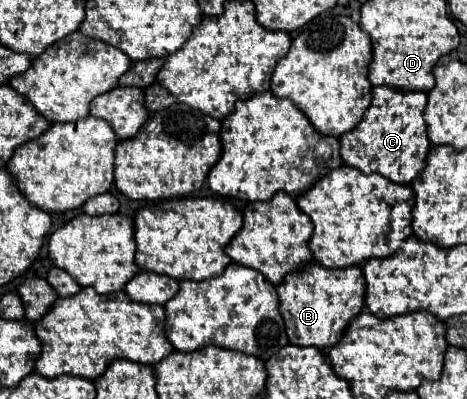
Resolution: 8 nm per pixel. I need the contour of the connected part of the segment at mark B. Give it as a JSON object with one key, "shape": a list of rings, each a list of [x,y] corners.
{"shape":[[[313,262],[313,264],[307,264],[303,270],[291,272],[285,278],[285,282],[277,286],[277,292],[279,292],[279,300],[281,300],[279,308],[283,312],[287,336],[289,336],[289,342],[295,346],[315,346],[321,350],[335,346],[343,338],[349,322],[365,308],[365,276],[359,266],[329,270],[329,268],[323,268],[321,264]]]}

